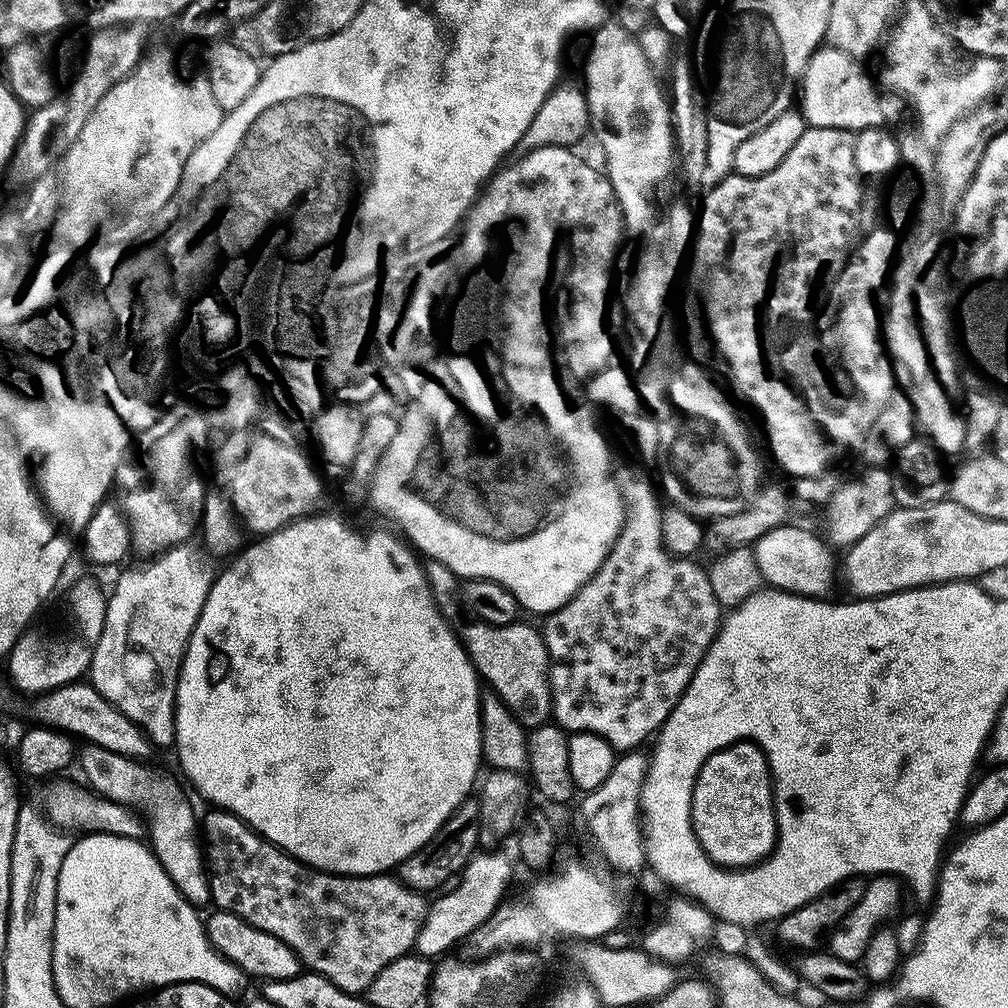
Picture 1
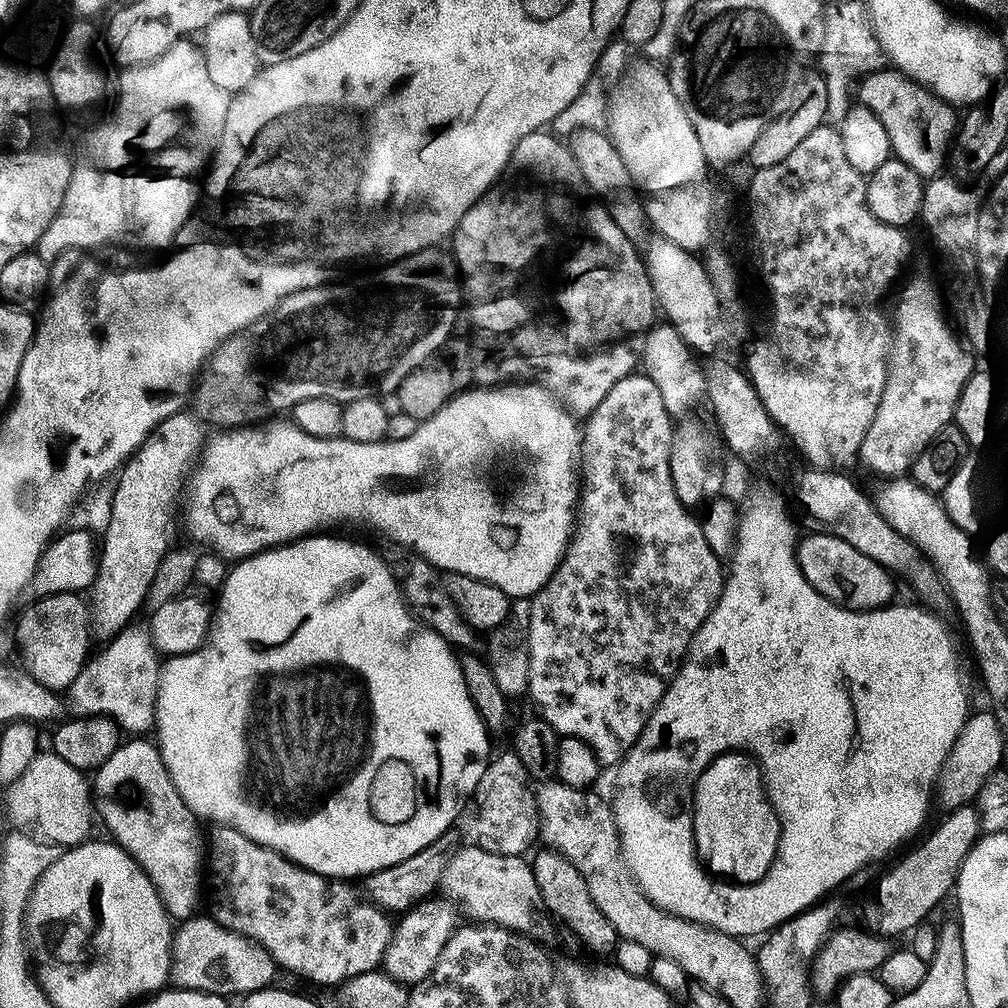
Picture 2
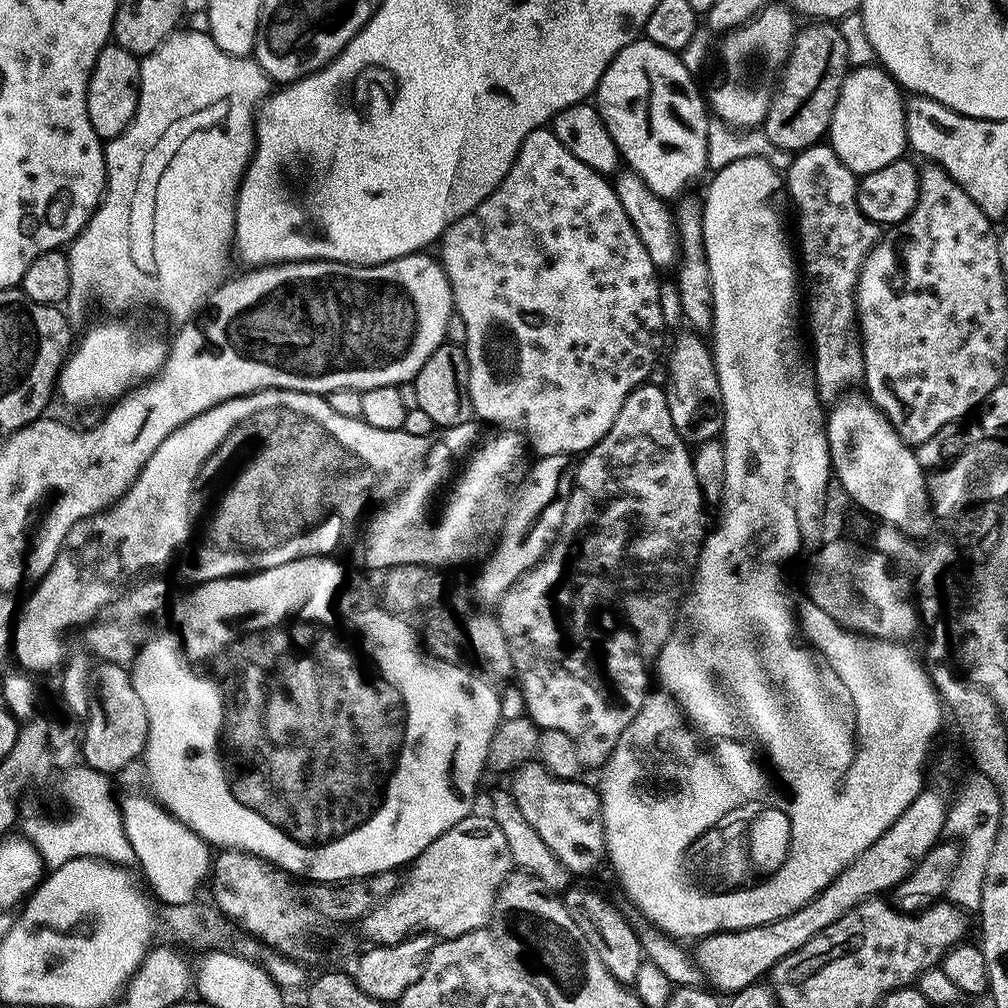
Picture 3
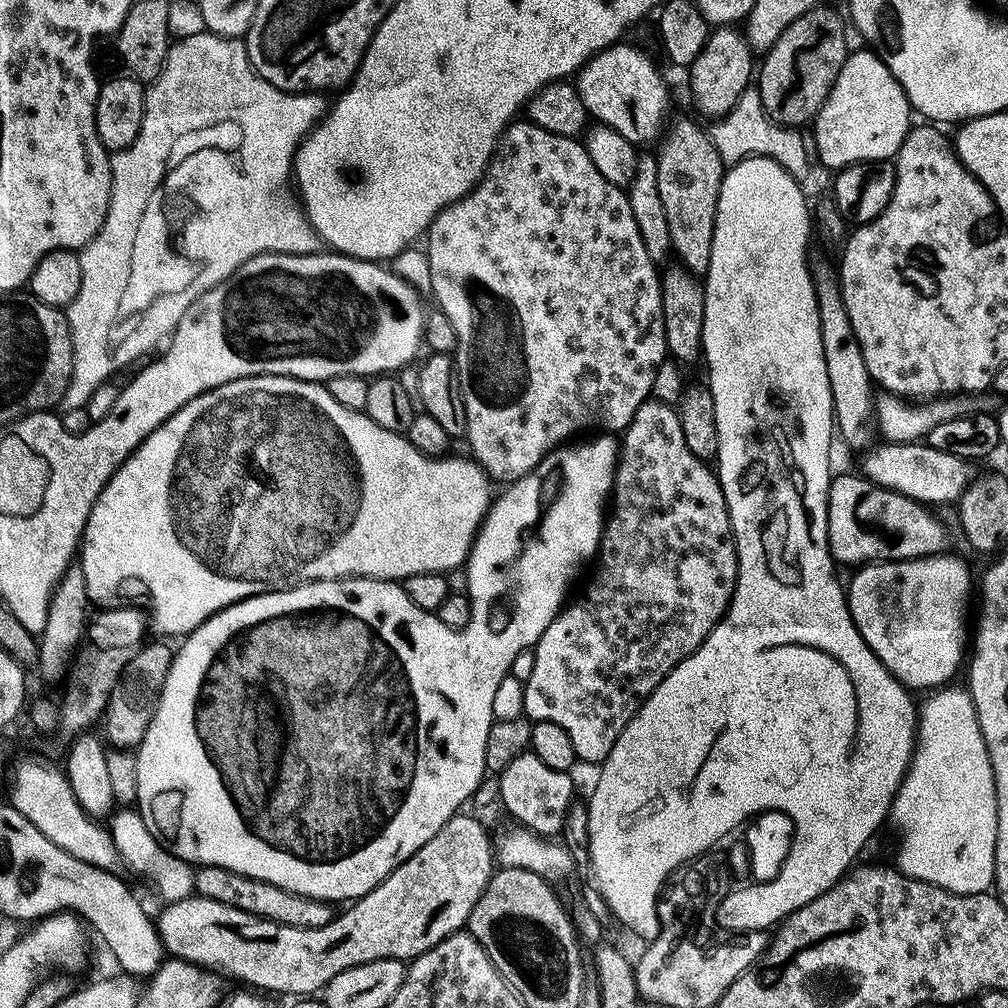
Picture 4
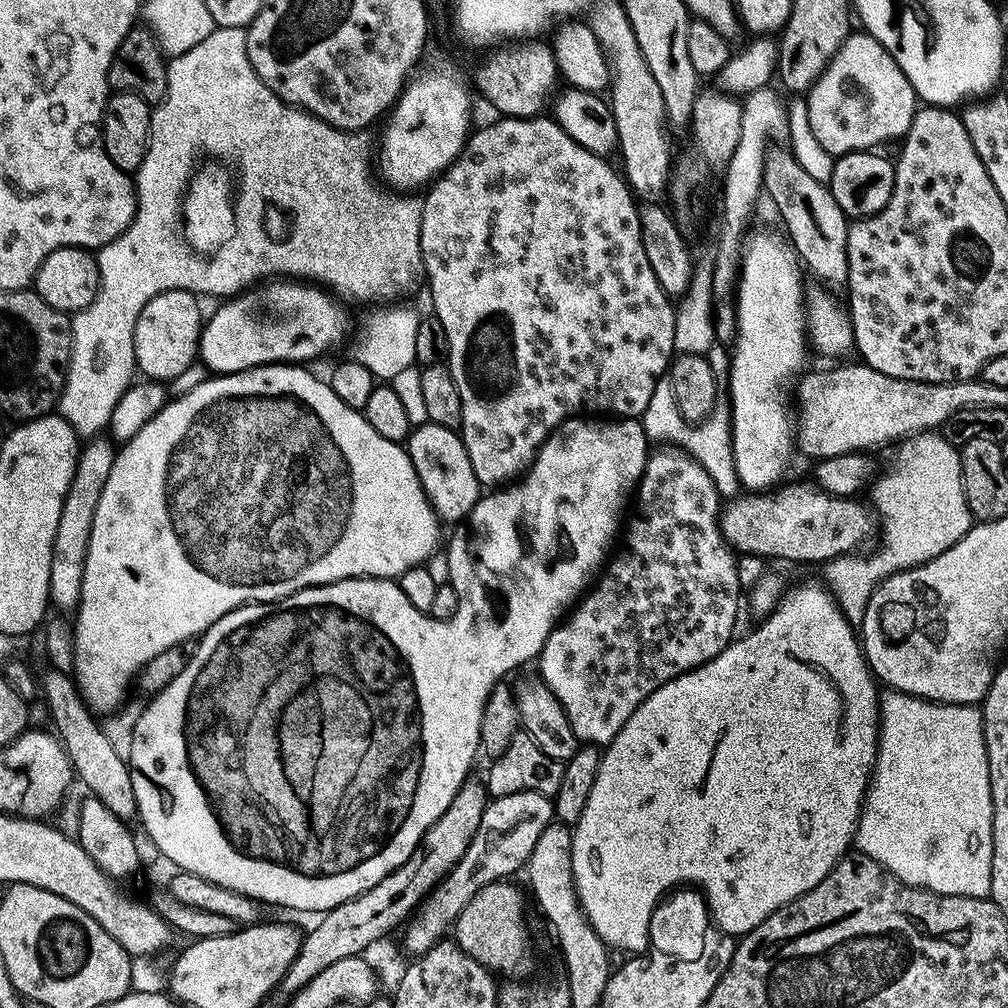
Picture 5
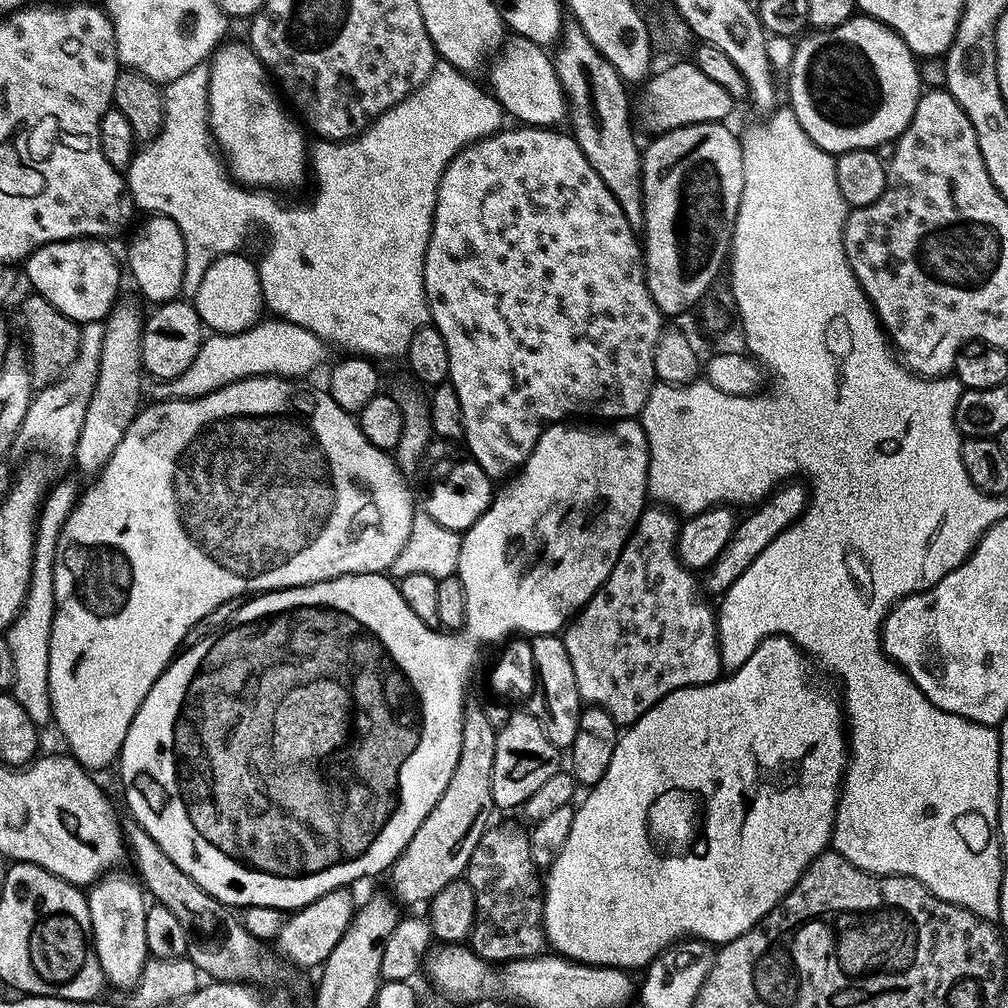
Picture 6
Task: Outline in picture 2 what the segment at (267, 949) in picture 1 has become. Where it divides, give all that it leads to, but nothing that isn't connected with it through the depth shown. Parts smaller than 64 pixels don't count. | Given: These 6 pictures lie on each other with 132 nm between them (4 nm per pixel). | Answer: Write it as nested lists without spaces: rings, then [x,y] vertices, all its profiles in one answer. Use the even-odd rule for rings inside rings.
[[[196,914],[191,919],[183,921],[172,934],[172,967],[170,980],[176,988],[188,988],[191,992],[209,992],[215,996],[225,998],[243,998],[252,992],[257,992],[269,987],[278,973],[278,966],[270,958],[270,954],[255,944],[250,938],[238,934],[234,930],[226,930],[218,921],[213,920],[211,915]]]

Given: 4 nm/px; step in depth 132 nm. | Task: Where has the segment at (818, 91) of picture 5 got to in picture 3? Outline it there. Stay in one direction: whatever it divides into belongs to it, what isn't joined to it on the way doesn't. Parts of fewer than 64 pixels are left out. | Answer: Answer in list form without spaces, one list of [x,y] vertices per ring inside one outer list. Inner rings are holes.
[[[883,67],[856,68],[847,73],[826,133],[834,154],[857,177],[882,170],[905,155],[908,135],[904,133],[905,97],[902,89]]]

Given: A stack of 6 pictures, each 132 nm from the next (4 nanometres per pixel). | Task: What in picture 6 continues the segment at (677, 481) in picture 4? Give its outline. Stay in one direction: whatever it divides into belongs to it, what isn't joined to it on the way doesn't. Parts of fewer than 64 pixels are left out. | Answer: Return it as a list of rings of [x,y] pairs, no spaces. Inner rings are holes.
[[[645,507],[614,562],[614,570],[610,570],[606,582],[571,617],[562,632],[581,701],[606,710],[618,726],[631,726],[646,714],[646,710],[662,702],[662,698],[674,690],[713,684],[722,676],[720,643],[716,637],[717,613],[701,595],[701,585],[692,577],[695,575],[680,563],[676,555],[677,531],[677,517],[667,507]]]

